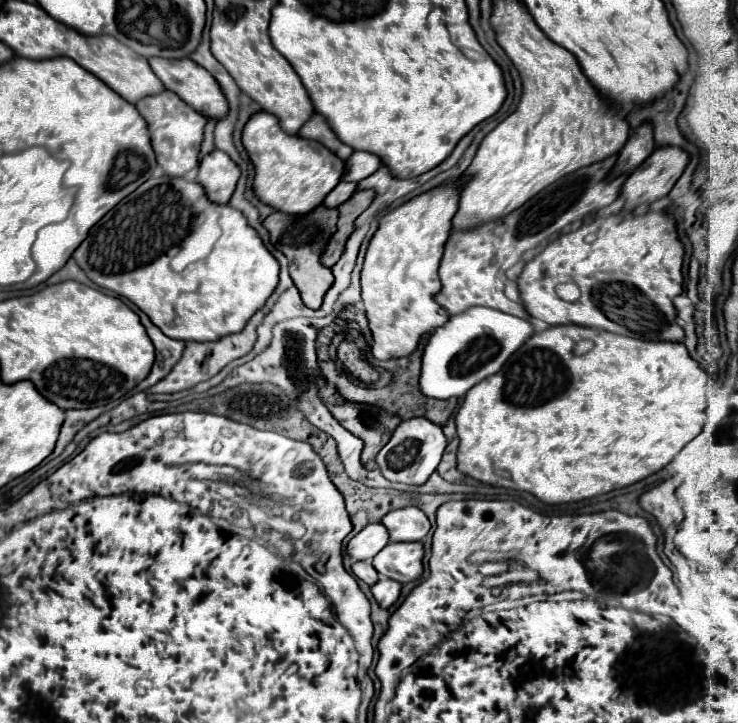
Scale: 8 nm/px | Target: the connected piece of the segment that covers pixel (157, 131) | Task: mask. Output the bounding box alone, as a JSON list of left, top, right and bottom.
[135,89,205,179]

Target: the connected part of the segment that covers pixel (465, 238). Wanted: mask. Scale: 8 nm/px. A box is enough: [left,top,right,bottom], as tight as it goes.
[437,165,597,319]

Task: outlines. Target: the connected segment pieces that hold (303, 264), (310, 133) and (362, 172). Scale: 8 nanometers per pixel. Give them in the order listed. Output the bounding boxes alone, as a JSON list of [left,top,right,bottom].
[[263,207,337,309],[299,113,353,159],[345,151,381,181]]

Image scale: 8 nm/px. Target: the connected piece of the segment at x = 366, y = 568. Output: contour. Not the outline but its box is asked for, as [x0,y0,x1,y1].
[353,561,379,585]

